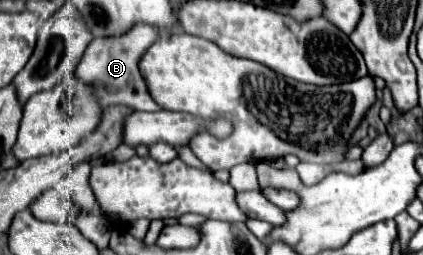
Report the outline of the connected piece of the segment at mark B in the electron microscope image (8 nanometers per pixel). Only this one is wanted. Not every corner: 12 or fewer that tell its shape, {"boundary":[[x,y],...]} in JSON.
{"boundary":[[150,25],[92,39],[76,77],[100,107],[158,111],[138,61]]}

